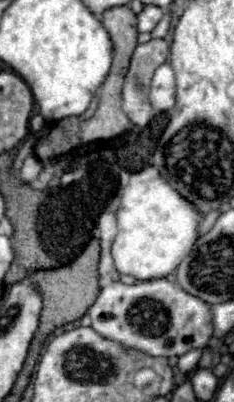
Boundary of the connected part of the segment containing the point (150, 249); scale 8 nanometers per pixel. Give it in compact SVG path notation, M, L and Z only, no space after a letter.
M147 166L141 172L128 173L128 184L119 185L103 212L115 214L117 234L113 242L115 266L121 274L131 274L137 280L153 280L169 276L181 260L189 254L199 238L197 226L201 214L191 202L181 198L157 172L155 166Z

